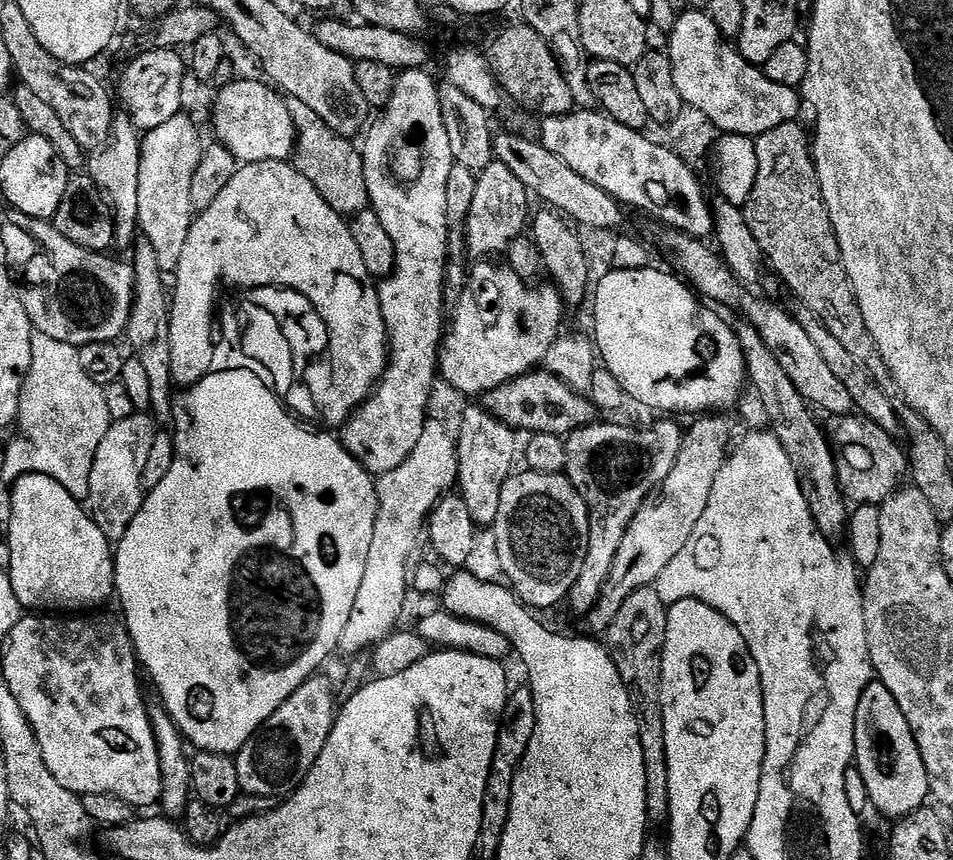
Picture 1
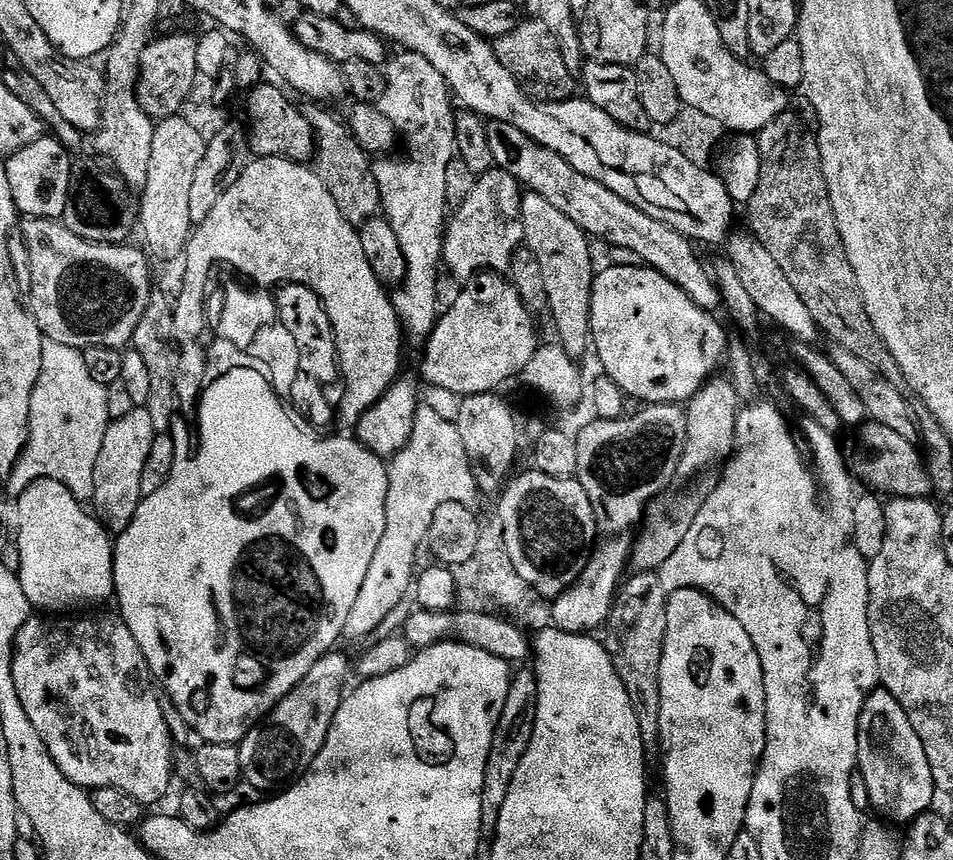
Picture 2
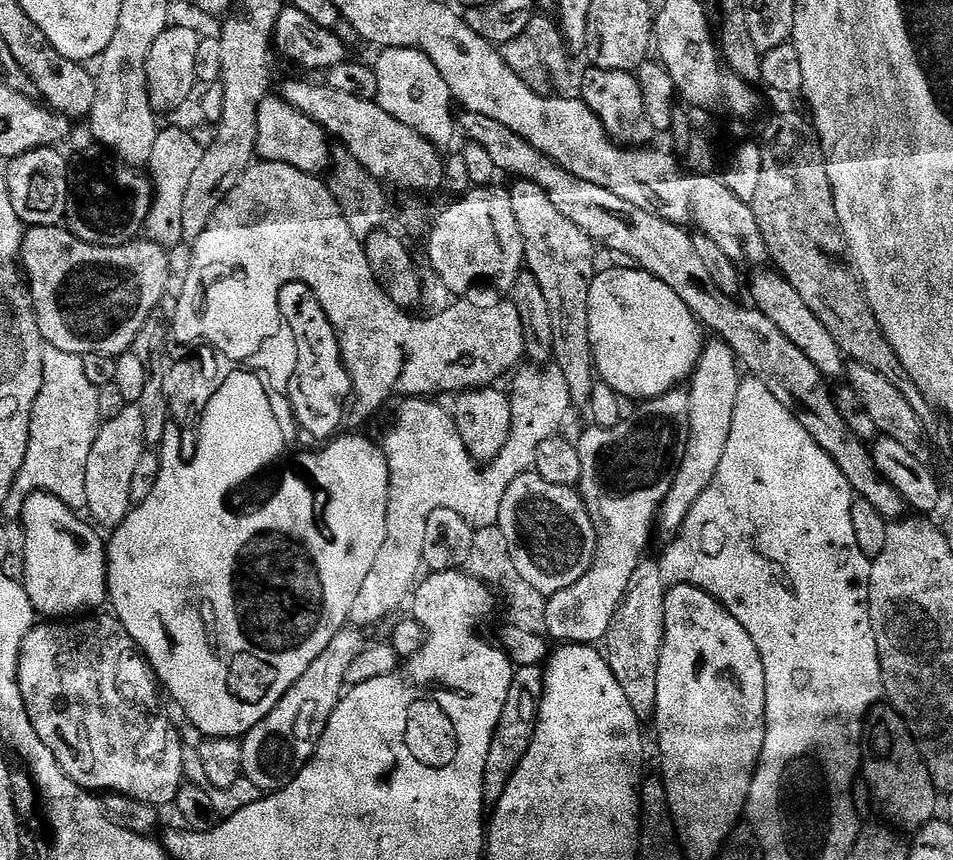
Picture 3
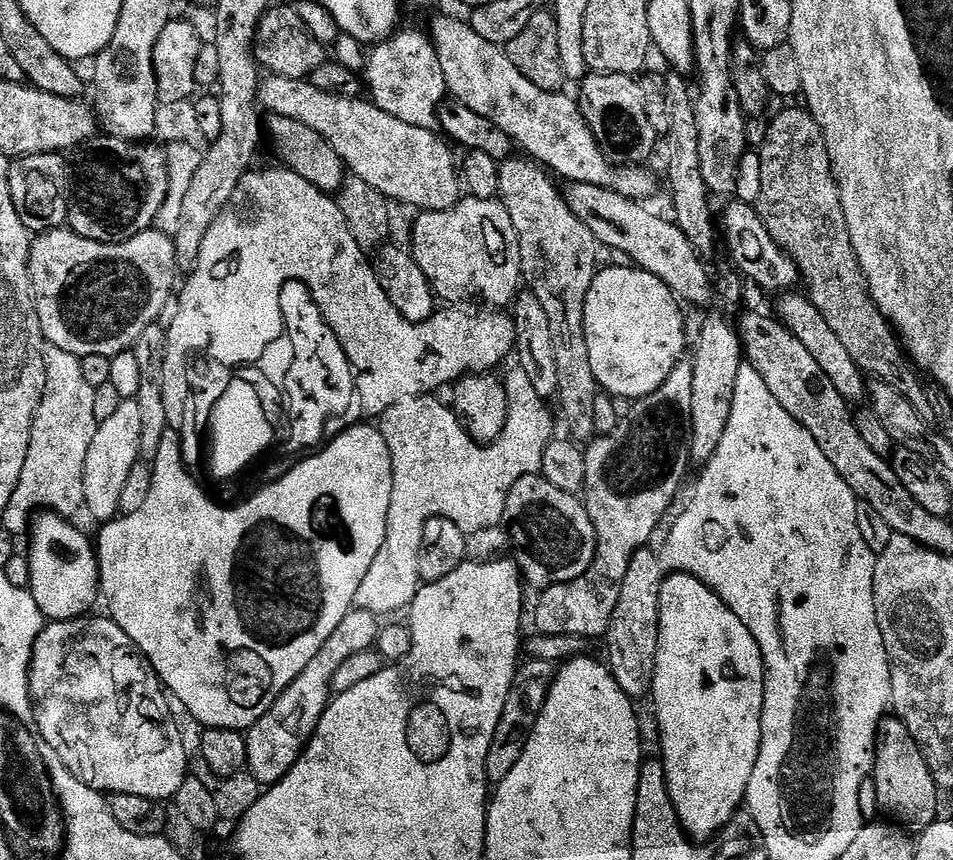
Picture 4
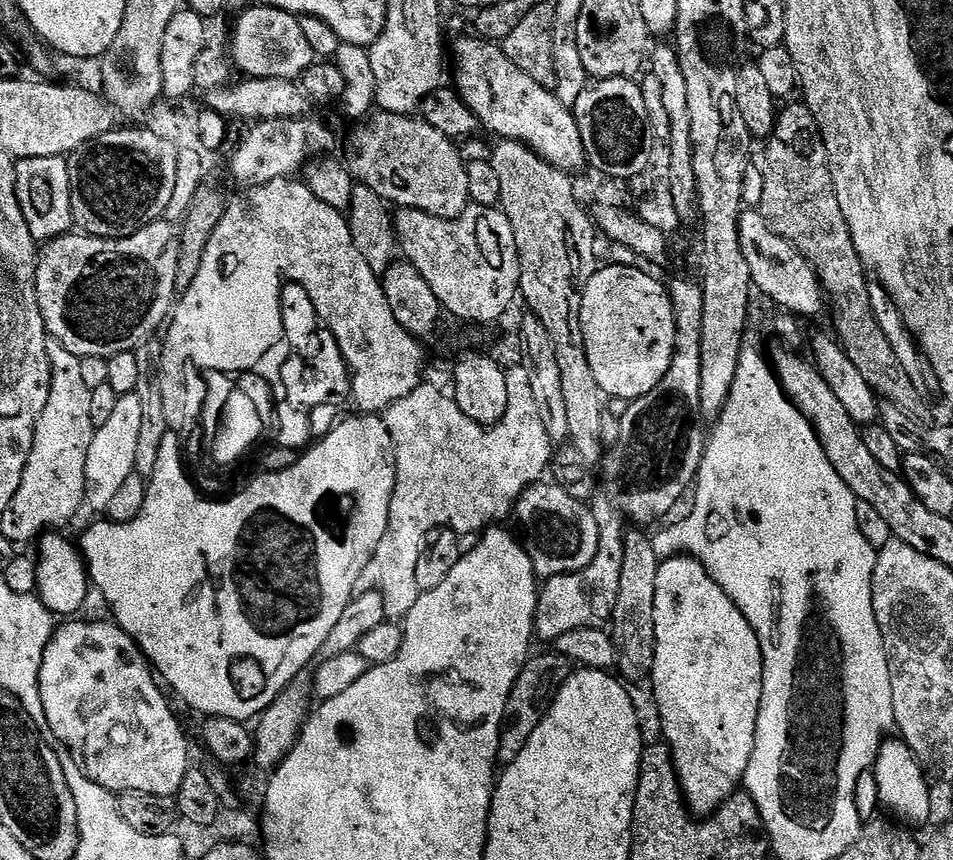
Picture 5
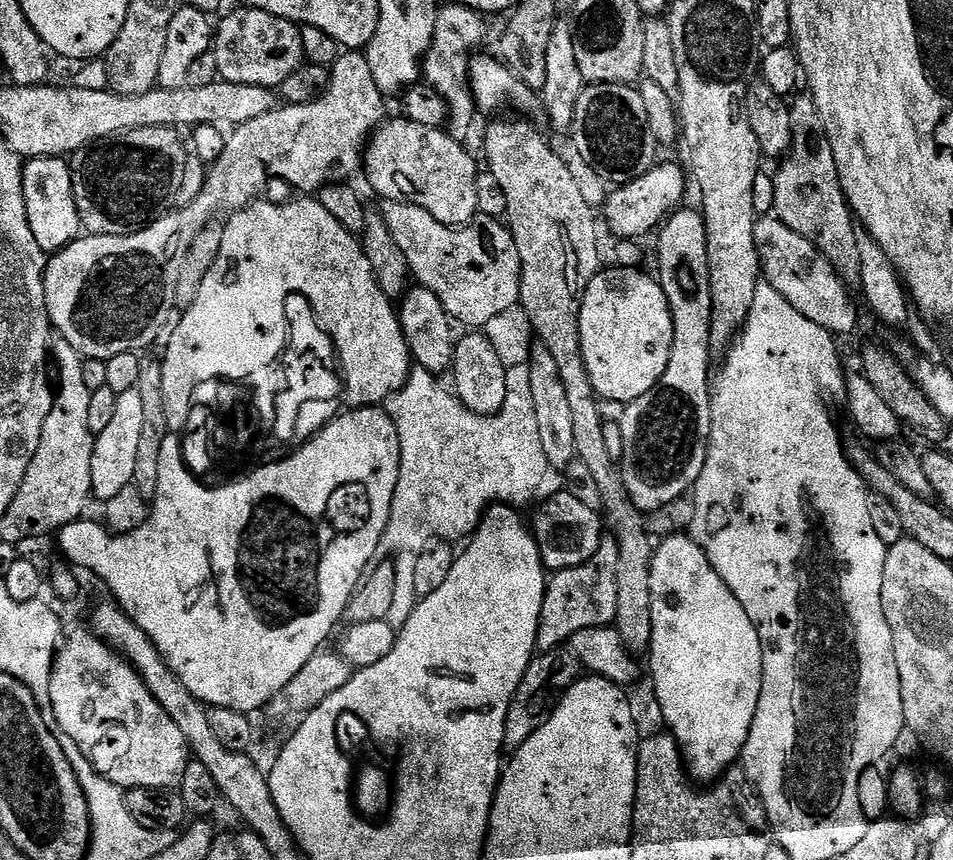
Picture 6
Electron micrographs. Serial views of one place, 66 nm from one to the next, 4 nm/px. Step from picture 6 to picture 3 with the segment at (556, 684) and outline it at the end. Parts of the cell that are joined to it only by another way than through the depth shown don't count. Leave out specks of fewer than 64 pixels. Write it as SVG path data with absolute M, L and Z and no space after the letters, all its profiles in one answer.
M522 666L513 671L510 694L506 694L506 706L502 706L502 718L498 718L498 726L494 730L494 738L490 742L490 754L486 754L485 805L494 806L500 801L514 770L518 770L518 766L534 738L536 719L540 713L540 703L543 697L543 667Z

